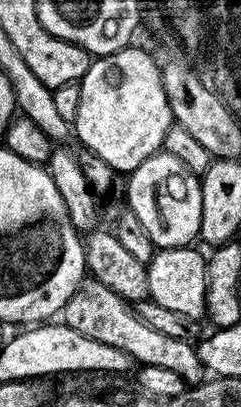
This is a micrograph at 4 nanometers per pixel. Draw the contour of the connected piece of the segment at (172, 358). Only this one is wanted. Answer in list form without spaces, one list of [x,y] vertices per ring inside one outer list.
[[[92,279],[81,282],[81,286],[67,299],[63,310],[63,323],[67,327],[75,327],[83,335],[95,339],[98,343],[108,343],[111,347],[119,347],[119,351],[127,351],[133,361],[141,367],[154,365],[155,367],[167,367],[167,371],[175,371],[179,379],[185,381],[186,386],[200,385],[206,380],[207,370],[197,354],[197,346],[192,341],[183,339],[171,339],[171,335],[162,335],[147,327],[134,306],[124,301],[111,287],[103,287],[103,283]]]

